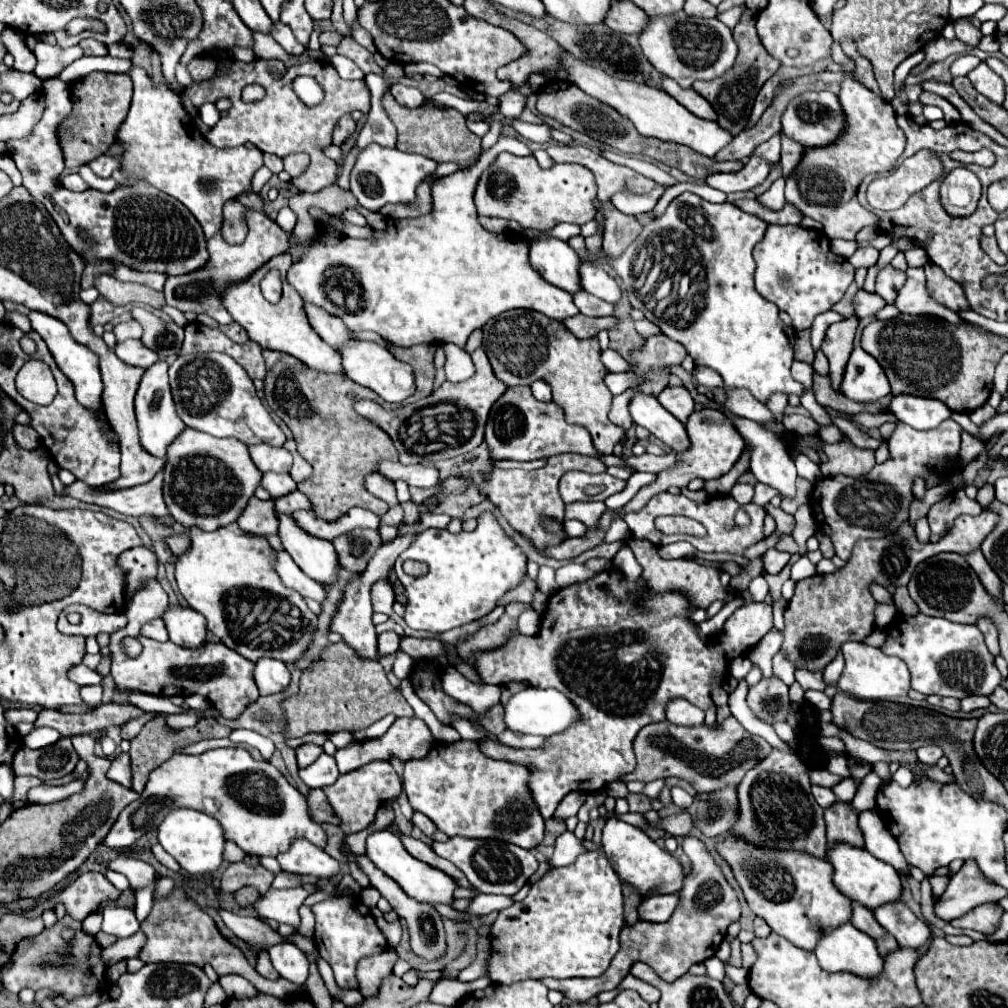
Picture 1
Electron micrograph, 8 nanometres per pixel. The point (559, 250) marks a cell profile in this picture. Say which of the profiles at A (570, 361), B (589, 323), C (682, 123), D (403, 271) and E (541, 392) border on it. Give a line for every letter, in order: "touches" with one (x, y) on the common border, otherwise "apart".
A: apart
B: apart
C: apart
D: touches (542, 276)
E: apart

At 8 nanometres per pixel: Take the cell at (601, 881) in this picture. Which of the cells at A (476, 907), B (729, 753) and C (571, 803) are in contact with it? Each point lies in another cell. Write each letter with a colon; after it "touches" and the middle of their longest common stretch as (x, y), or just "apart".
A: touches (506, 907)
B: apart
C: apart

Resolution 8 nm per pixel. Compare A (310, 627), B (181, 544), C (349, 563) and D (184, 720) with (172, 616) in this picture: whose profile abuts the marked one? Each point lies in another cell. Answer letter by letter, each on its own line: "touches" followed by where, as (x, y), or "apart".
A: touches (200, 614)
B: apart
C: apart
D: apart

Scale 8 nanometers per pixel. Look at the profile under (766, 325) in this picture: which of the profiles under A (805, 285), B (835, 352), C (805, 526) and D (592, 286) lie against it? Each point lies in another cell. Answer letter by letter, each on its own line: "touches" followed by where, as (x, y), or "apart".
A: touches (754, 272)
B: apart
C: apart
D: touches (616, 278)

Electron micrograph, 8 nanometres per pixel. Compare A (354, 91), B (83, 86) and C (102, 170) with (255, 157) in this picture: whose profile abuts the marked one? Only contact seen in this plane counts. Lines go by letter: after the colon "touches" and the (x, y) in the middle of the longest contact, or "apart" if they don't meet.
A: touches (220, 147)
B: touches (129, 105)
C: touches (121, 162)

